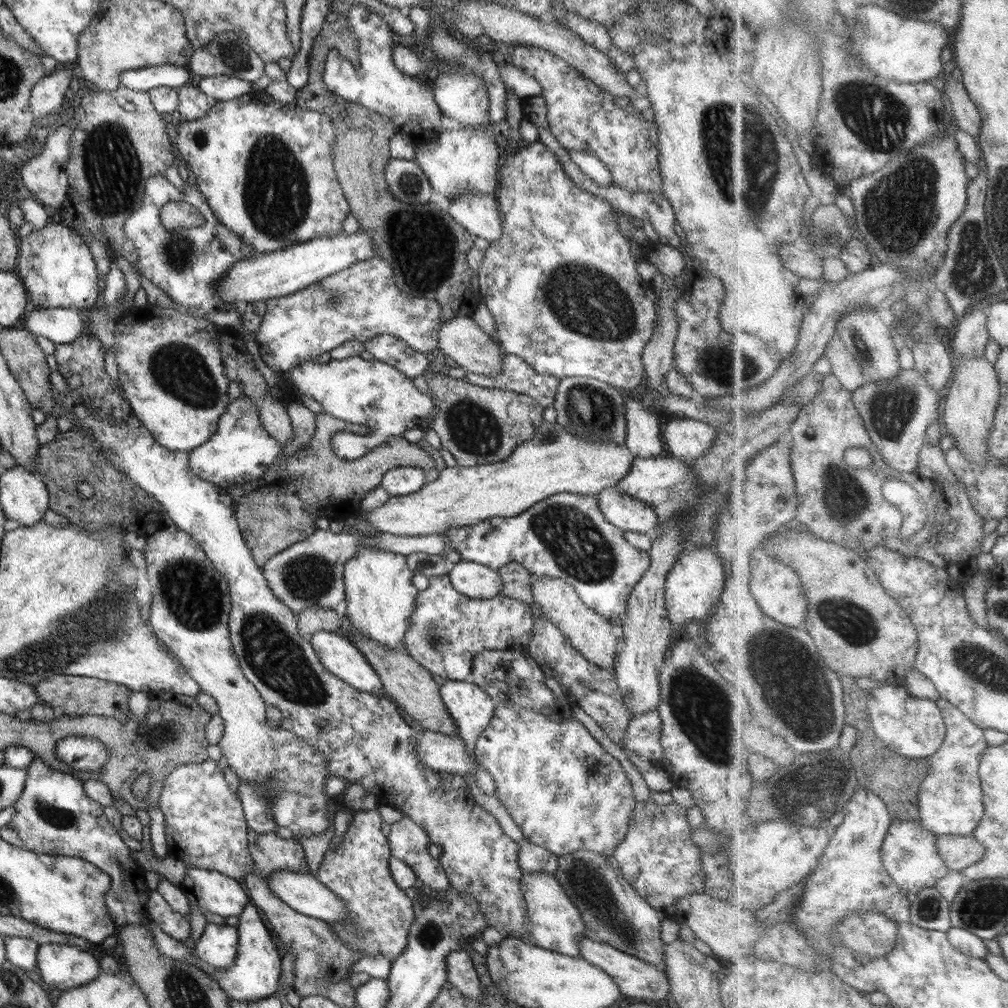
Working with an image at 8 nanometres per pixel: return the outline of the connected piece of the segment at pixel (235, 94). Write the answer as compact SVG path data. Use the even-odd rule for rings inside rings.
M224 75L201 78L198 87L213 101L234 100L253 90L250 81Z

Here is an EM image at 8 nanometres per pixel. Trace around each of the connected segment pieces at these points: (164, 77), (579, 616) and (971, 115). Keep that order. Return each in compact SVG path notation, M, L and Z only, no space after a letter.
M166 64L146 69L120 72L120 81L122 81L122 85L130 88L130 90L142 92L162 86L179 89L188 84L190 73L186 65L171 66L170 64Z
M542 577L532 583L534 602L544 610L544 614L564 632L570 644L588 662L603 669L614 667L620 639L614 635L610 619L600 616L595 610L586 606L578 596L576 589L566 581L559 578Z
M948 74L948 84L945 87L946 94L949 97L948 102L953 107L959 128L974 137L982 137L984 118L982 118L980 107L971 97L964 80L958 80Z

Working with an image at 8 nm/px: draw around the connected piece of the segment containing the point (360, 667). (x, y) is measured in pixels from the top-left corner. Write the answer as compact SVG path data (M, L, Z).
M317 630L309 641L320 662L334 676L346 681L346 684L350 684L356 690L385 696L378 673L350 639L333 632Z

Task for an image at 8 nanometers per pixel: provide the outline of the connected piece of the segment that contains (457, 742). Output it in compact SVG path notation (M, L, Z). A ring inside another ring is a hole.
M425 730L415 743L415 752L425 767L433 772L458 774L460 777L475 772L473 776L481 792L493 794L497 790L490 774L474 756L467 754L465 743L459 735L446 736Z

